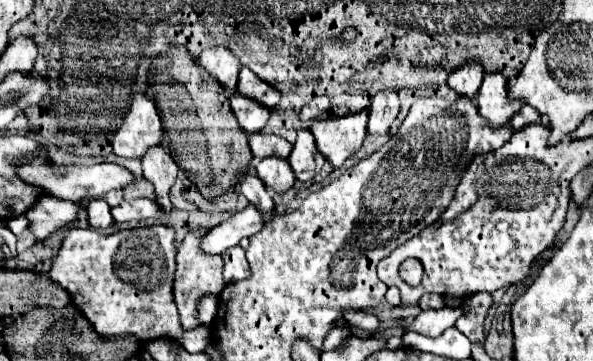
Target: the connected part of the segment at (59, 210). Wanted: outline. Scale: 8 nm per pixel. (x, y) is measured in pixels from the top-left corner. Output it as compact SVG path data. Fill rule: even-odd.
M46 196L46 198L38 200L38 204L34 204L34 208L30 208L26 212L26 218L30 220L34 236L38 240L46 240L48 236L58 232L66 224L74 222L78 218L80 210L84 210L84 208L78 202Z

